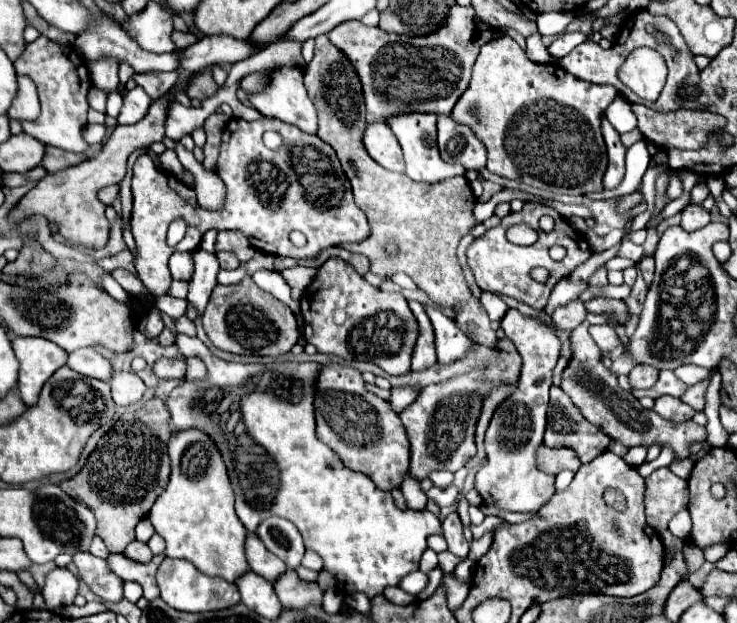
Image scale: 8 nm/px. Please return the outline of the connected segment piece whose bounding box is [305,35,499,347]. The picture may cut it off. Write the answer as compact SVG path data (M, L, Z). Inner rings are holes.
M319 35L319 47L315 47L315 57L305 71L305 87L319 113L319 137L335 149L343 171L351 181L355 203L367 215L371 225L369 241L343 247L363 253L371 261L371 273L383 279L391 279L395 273L407 273L435 305L455 311L455 325L467 337L485 347L497 345L499 339L491 329L487 311L479 299L471 295L457 259L461 237L479 223L473 215L477 199L469 189L467 179L453 177L443 183L417 183L403 173L383 169L371 159L363 145L363 129L367 123L359 79L349 61L331 45L327 35ZM387 243L393 243L399 249L391 257L385 253Z

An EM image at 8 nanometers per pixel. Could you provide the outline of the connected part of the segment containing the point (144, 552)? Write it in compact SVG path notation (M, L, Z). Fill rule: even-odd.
M133 541L131 545L127 545L127 549L123 551L123 555L127 559L131 559L131 561L137 561L137 563L147 563L153 557L151 549L145 543L139 543L139 541Z

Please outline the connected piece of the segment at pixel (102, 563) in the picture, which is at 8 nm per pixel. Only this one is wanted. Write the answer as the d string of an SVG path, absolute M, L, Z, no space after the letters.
M77 553L73 563L79 569L79 577L91 587L91 591L107 601L119 601L123 591L123 581L109 569L107 559L95 557L91 553Z

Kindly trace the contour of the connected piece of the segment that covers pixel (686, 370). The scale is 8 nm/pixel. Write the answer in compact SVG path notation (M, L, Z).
M683 365L683 367L675 369L673 373L675 373L683 383L693 385L693 383L699 383L699 381L707 379L709 369L699 369L699 367L695 367L695 365Z

